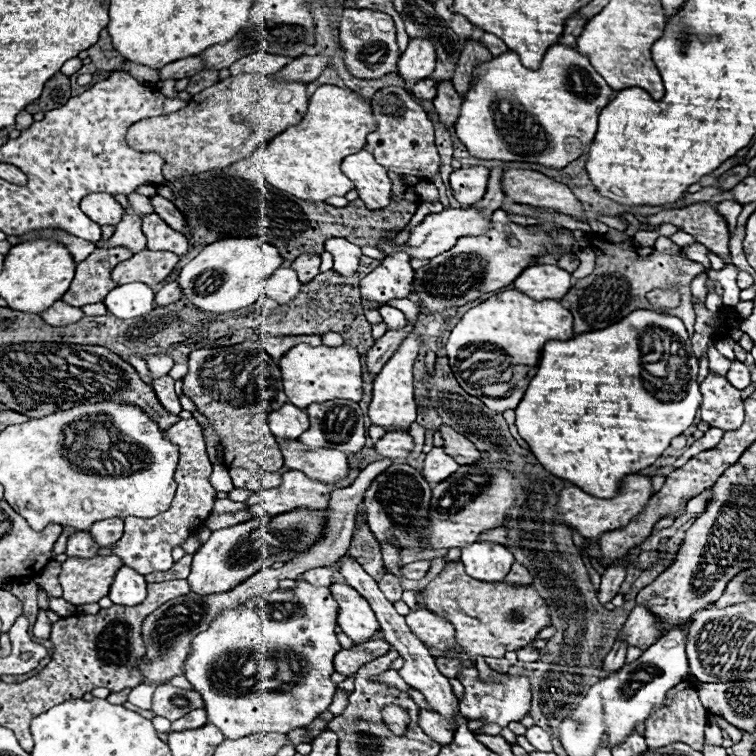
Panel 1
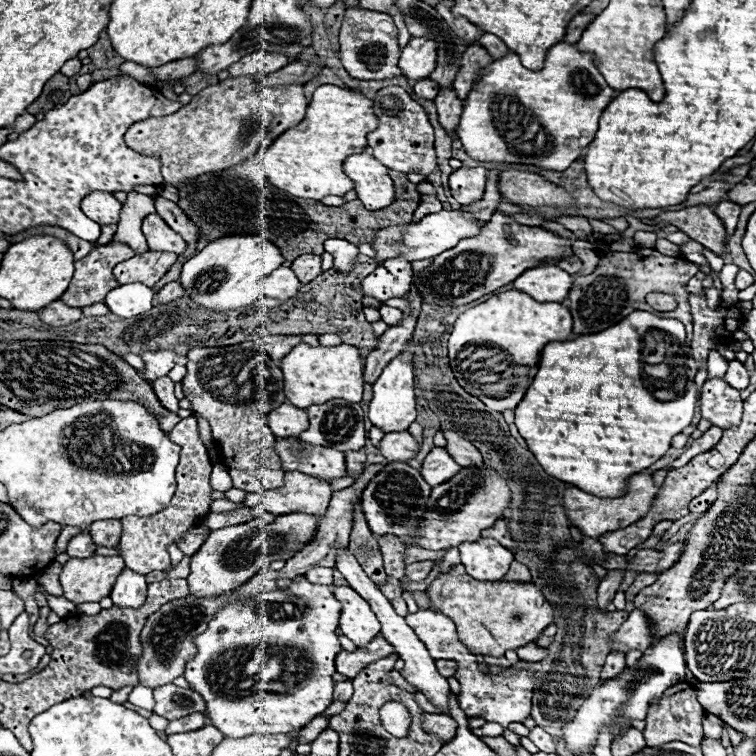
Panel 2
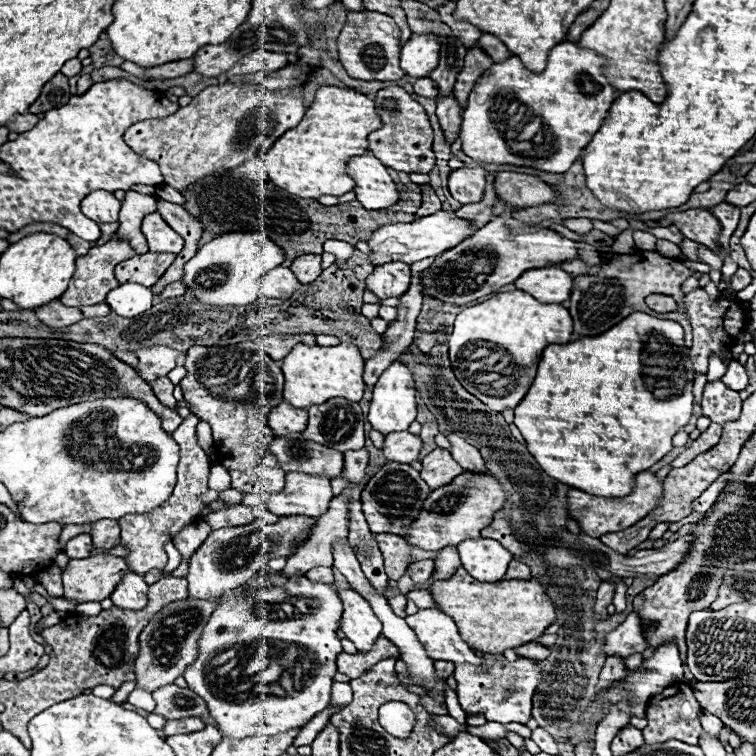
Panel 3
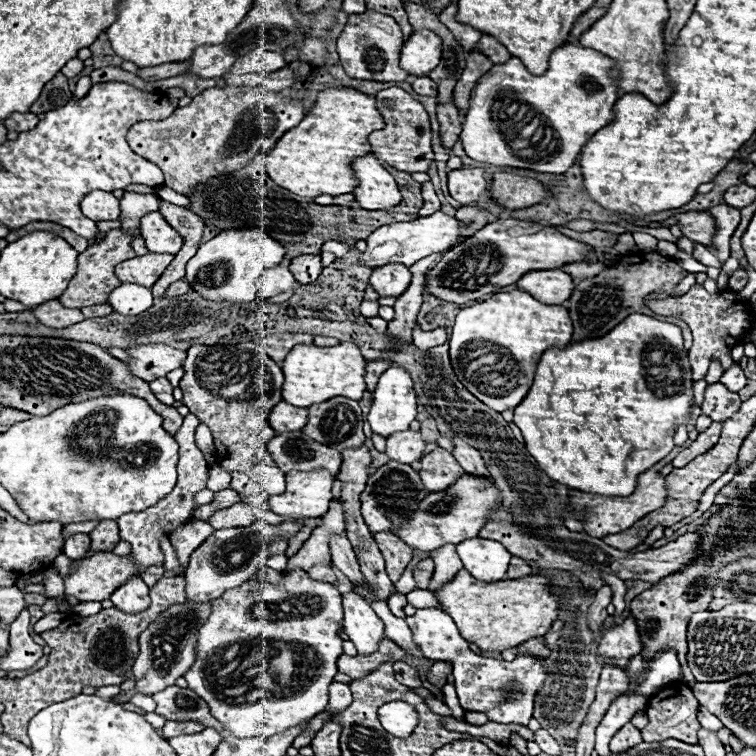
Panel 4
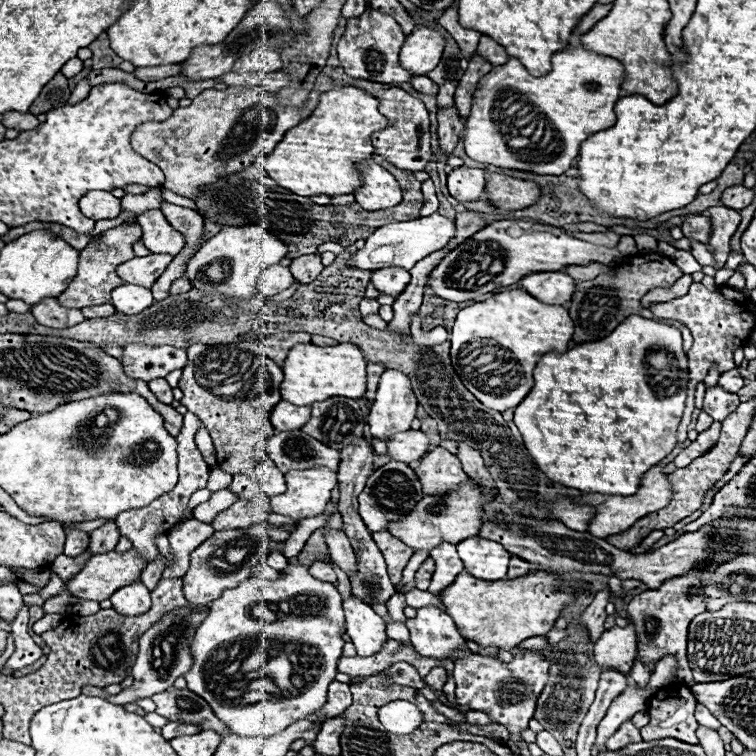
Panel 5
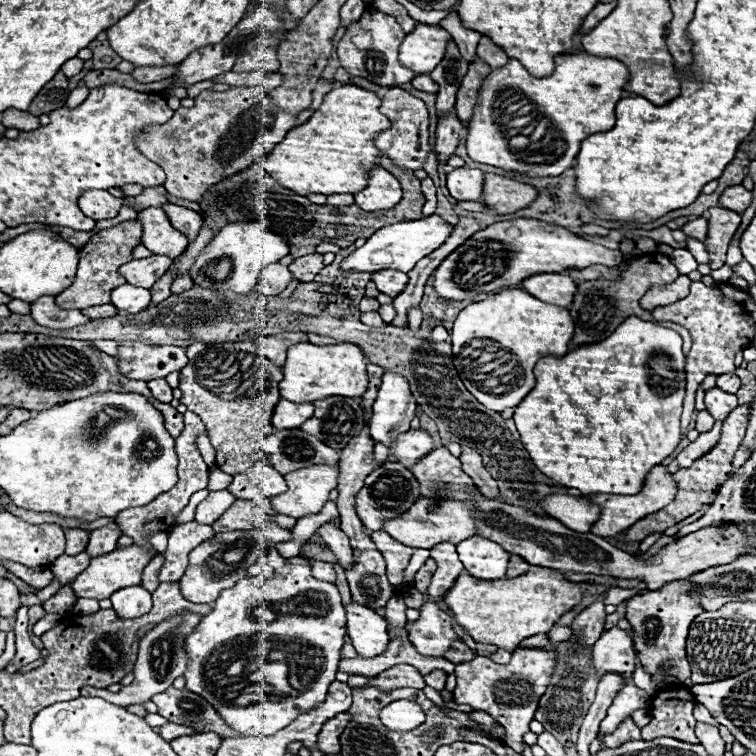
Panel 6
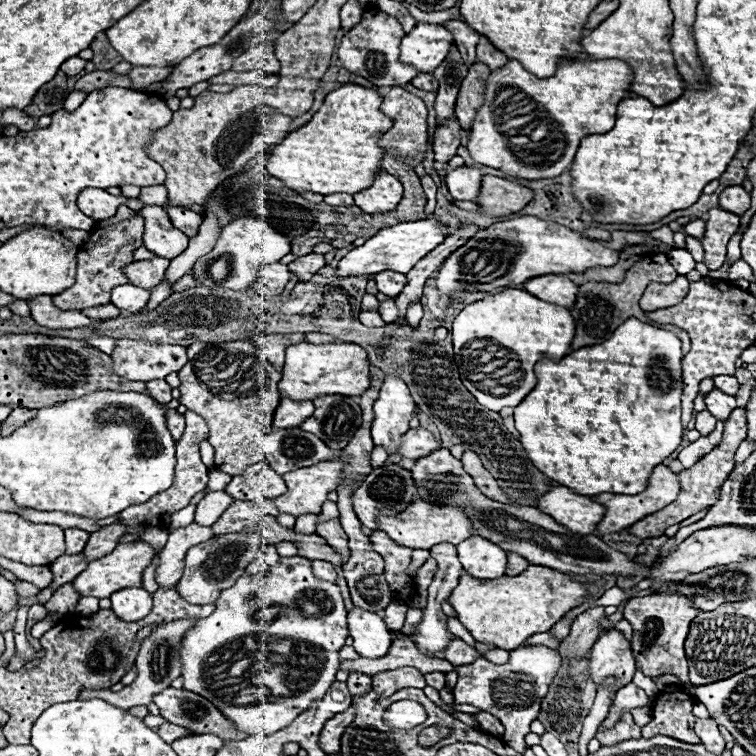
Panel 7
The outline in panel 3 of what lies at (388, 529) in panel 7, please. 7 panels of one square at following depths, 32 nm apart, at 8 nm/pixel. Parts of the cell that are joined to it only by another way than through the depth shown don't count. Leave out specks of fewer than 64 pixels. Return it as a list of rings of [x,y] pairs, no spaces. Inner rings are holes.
[[[464,470],[450,484],[430,492],[406,538],[412,546],[420,546],[422,550],[440,550],[446,546],[458,546],[464,540],[476,540],[480,530],[486,528],[486,524],[492,524],[494,514],[504,508],[504,502],[506,490],[494,474]]]

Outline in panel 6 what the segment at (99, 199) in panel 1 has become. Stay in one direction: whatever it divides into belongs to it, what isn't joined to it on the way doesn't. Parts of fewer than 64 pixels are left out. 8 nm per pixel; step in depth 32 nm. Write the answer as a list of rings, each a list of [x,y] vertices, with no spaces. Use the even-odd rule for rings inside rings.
[[[86,190],[78,200],[80,210],[92,220],[114,218],[122,208],[122,198],[112,196],[106,190]]]

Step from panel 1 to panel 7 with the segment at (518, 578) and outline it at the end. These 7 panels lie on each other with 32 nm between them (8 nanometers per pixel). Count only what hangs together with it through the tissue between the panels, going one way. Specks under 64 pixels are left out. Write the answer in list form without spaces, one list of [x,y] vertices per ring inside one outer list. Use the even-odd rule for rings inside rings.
[[[508,552],[508,568],[506,568],[506,576],[518,576],[522,574],[522,570],[528,568],[528,560],[524,560],[520,554]]]

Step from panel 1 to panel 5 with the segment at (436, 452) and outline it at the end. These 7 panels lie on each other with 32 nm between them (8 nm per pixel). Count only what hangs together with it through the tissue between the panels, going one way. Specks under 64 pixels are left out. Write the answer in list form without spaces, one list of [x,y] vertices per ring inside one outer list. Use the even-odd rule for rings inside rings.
[[[440,446],[434,448],[432,452],[428,452],[420,460],[416,474],[422,482],[422,492],[426,492],[426,494],[446,494],[446,492],[454,490],[462,480],[468,478],[462,472],[458,458]]]

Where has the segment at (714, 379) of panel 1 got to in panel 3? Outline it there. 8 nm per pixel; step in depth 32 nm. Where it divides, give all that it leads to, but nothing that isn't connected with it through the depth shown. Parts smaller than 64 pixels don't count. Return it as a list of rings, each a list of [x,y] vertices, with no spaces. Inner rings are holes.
[[[714,380],[714,382],[706,382],[704,386],[704,396],[702,396],[702,416],[710,418],[714,424],[728,424],[730,420],[738,420],[742,410],[742,400],[740,394],[736,390],[730,390],[722,380]]]

